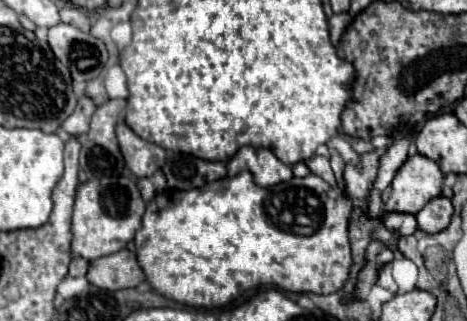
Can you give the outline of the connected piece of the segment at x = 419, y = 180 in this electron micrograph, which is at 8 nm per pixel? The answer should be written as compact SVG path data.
M411 156L391 182L391 196L385 202L385 212L417 214L429 200L441 194L443 174L439 166L421 156Z

